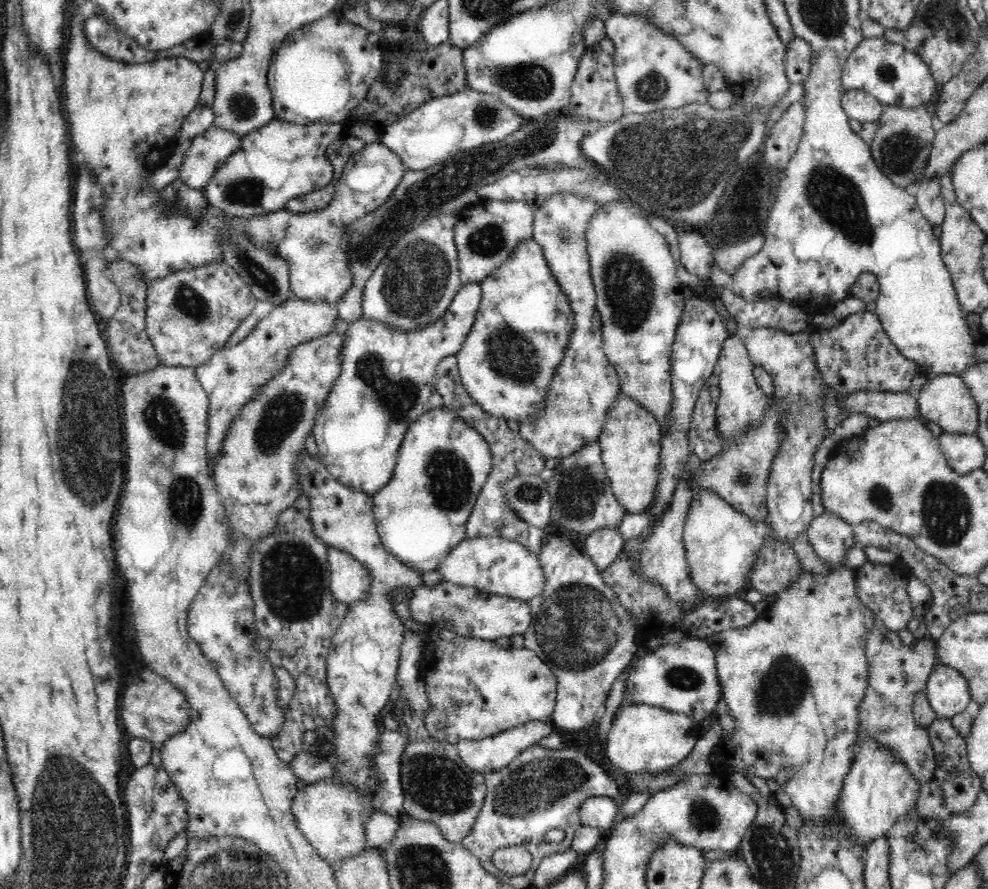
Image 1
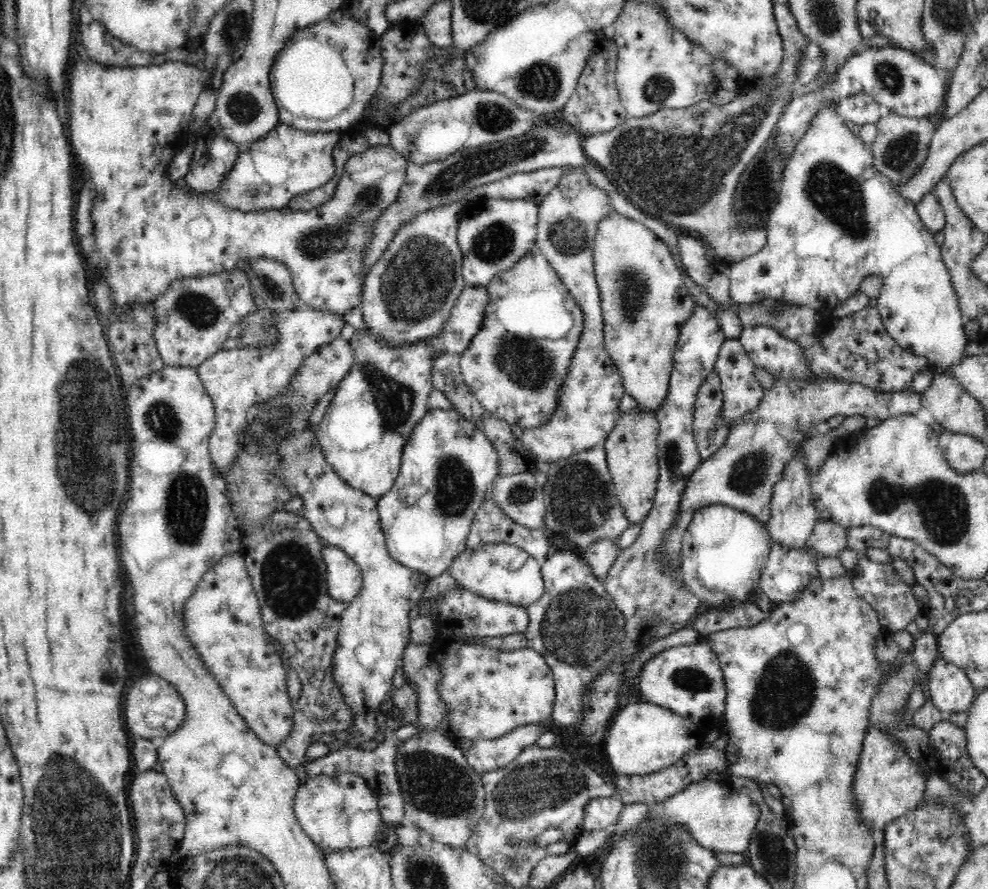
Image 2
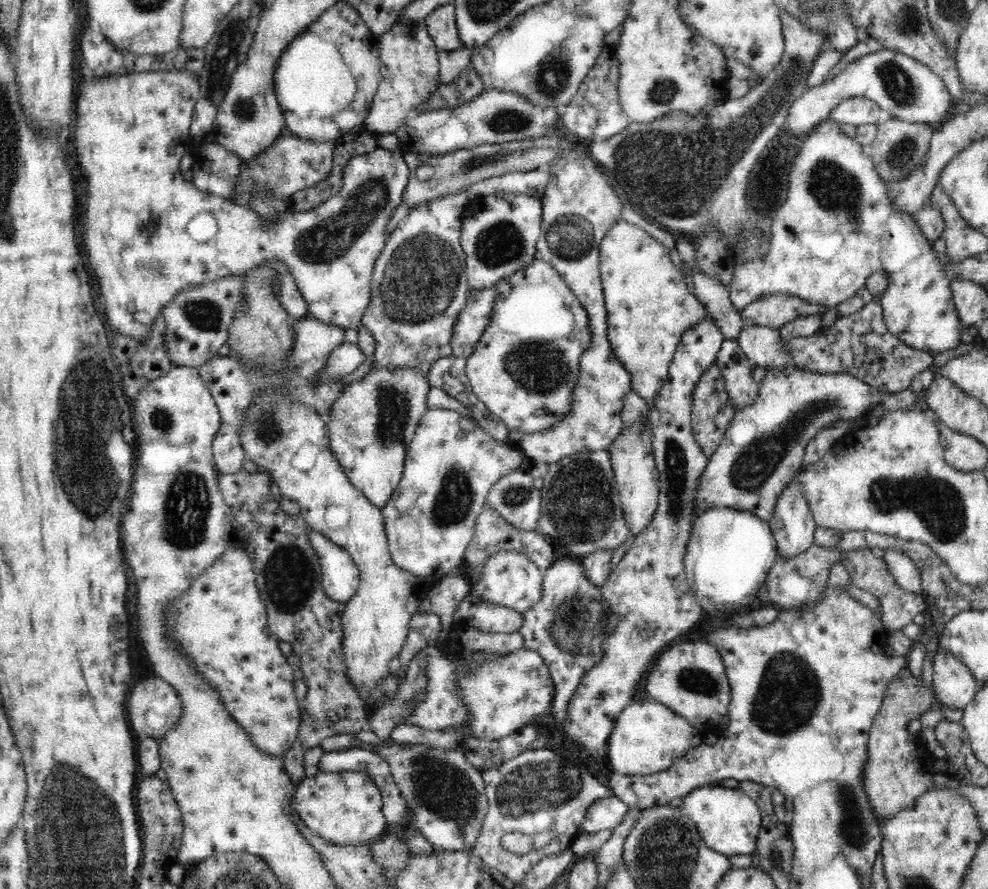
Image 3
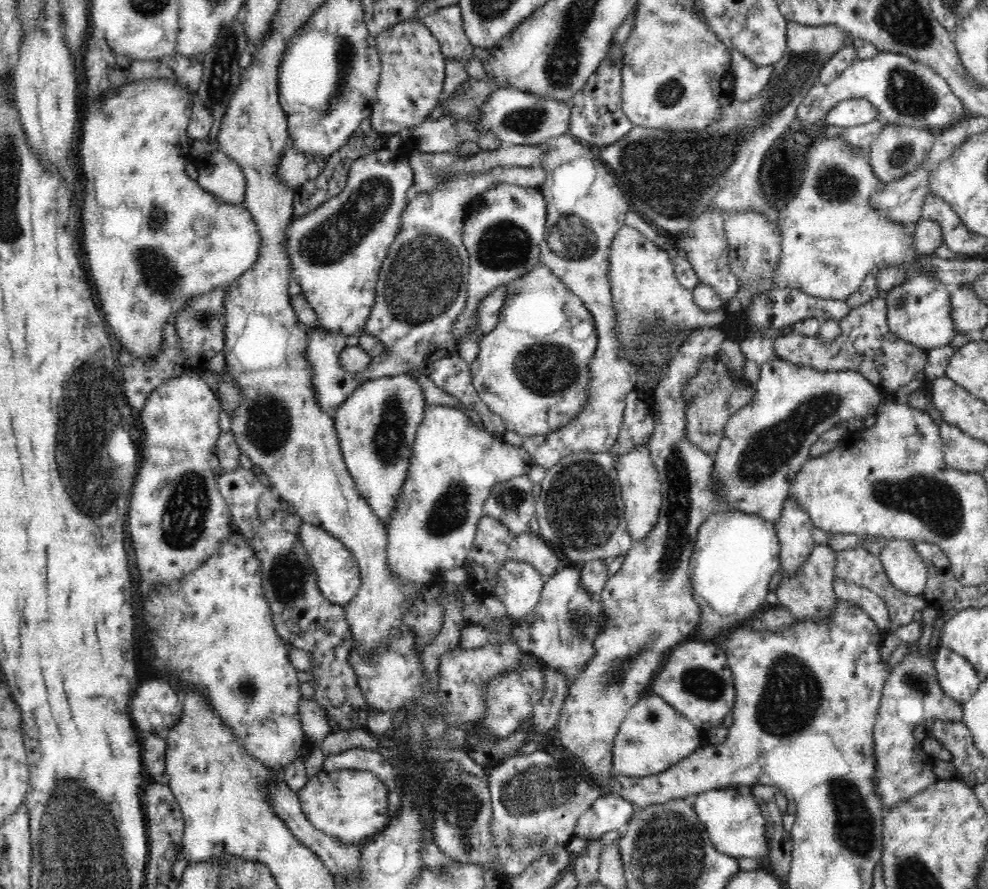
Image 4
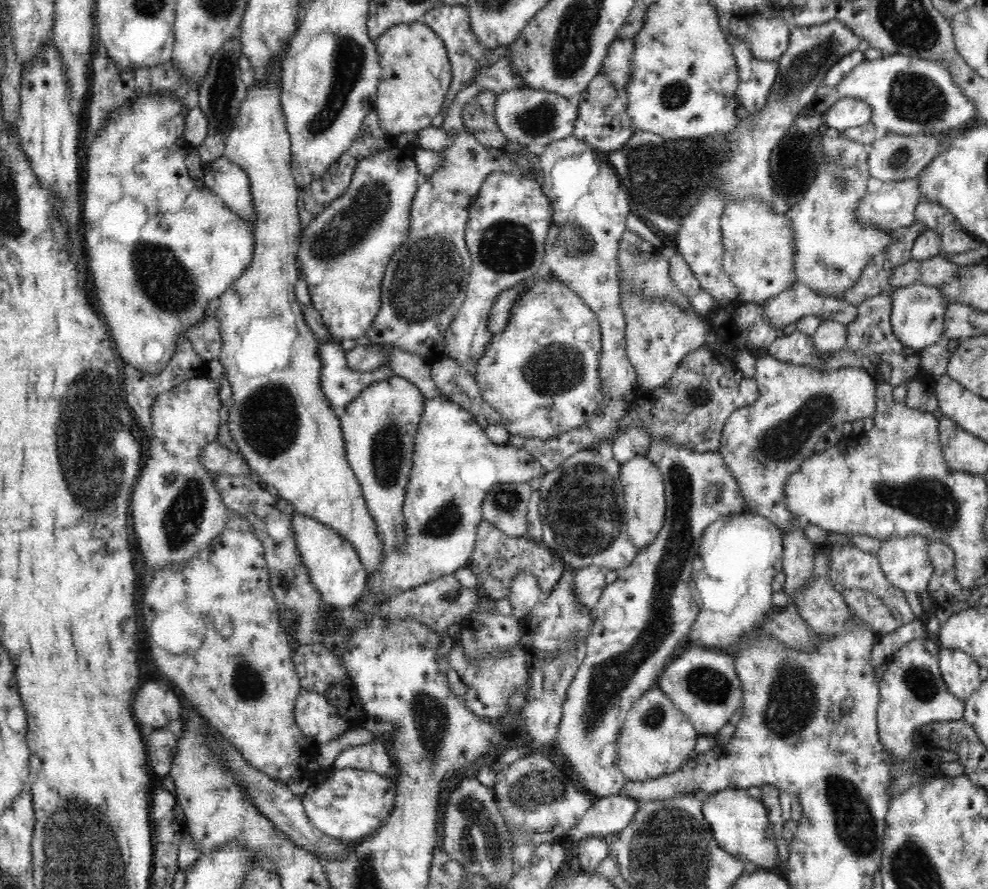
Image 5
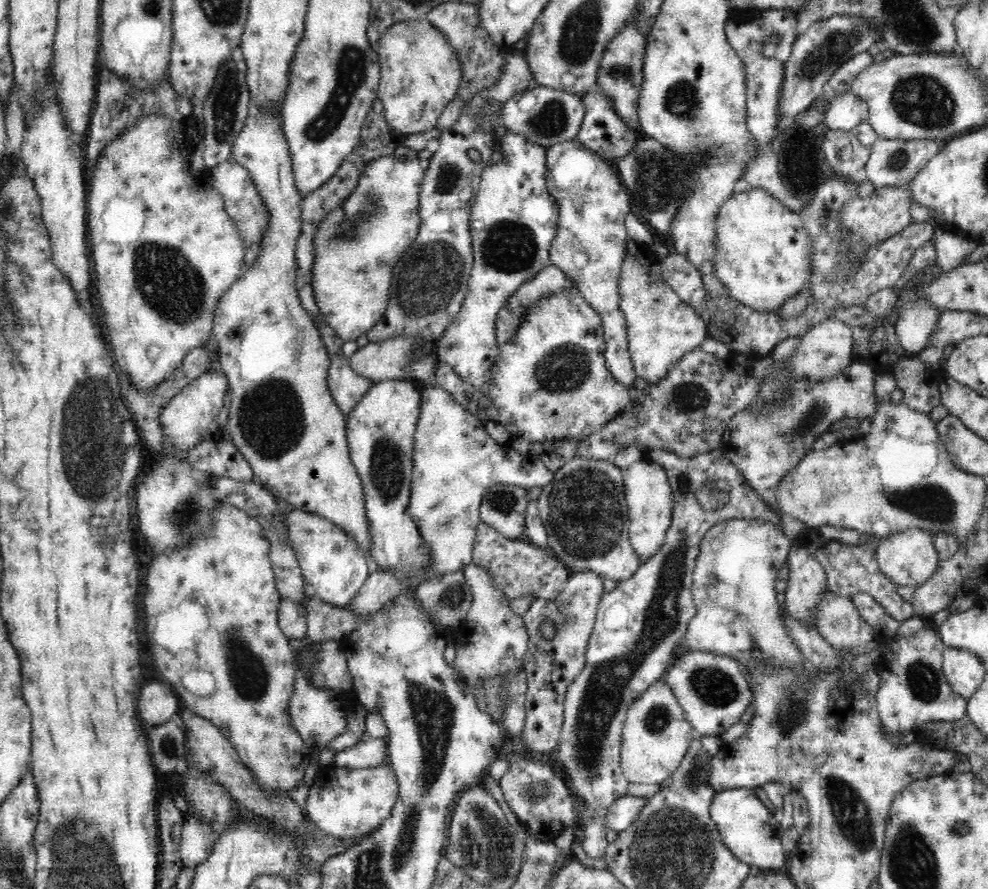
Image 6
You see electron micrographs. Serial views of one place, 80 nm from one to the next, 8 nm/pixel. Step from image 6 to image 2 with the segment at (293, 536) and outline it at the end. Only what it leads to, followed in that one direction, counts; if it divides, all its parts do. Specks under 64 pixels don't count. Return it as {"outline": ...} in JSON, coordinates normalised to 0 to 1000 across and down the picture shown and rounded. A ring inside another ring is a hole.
{"outline":[[[326,611],[326,628],[330,633],[332,667],[340,677],[352,679],[363,670],[366,661],[366,642],[344,615]]]}

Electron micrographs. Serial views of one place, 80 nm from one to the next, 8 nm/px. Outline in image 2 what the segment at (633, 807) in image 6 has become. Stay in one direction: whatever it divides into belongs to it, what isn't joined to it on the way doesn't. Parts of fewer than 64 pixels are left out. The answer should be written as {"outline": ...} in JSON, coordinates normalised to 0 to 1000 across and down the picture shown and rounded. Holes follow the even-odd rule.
{"outline":[[[624,895],[597,900],[590,911],[590,934],[620,933],[632,906]]]}

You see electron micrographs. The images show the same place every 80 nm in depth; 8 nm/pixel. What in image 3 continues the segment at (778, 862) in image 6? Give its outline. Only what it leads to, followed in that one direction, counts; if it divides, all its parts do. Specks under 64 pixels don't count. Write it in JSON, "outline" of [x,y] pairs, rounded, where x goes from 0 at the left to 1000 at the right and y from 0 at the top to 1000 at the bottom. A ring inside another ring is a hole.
{"outline":[[[729,882],[703,886],[693,897],[683,900],[690,913],[704,928],[709,943],[721,956],[733,961],[758,961],[765,954],[765,944],[771,927],[768,907],[750,888],[736,886]]]}

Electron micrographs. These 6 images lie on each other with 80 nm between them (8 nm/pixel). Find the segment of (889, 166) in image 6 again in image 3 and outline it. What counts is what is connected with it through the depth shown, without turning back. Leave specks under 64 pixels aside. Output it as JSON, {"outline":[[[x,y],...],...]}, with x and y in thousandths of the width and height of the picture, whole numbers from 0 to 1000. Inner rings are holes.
{"outline":[[[895,132],[890,138],[887,155],[881,168],[882,178],[887,186],[887,192],[891,195],[891,199],[899,206],[919,200],[930,184],[935,182],[946,147],[939,139],[925,139],[909,133]]]}

